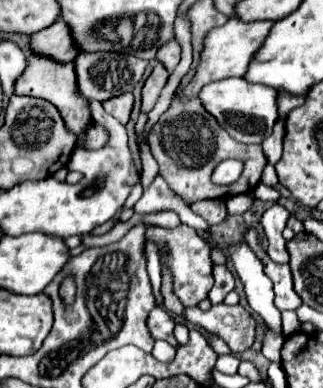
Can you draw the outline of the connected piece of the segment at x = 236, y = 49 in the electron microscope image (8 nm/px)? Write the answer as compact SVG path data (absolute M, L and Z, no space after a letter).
M230 18L224 26L212 30L206 40L204 40L204 50L200 54L200 64L196 68L194 80L184 88L184 98L194 98L202 86L230 78L230 76L244 76L248 70L248 64L256 56L256 50L264 44L264 38L268 36L268 30L272 28L274 22L240 22L238 18Z

